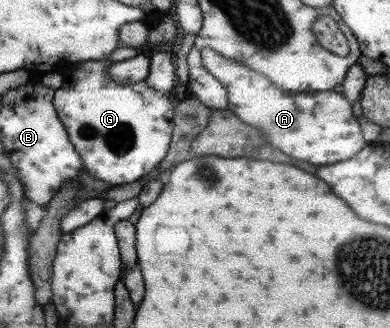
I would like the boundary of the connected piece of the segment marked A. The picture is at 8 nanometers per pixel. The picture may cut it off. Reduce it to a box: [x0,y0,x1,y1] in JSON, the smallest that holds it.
[202,47,368,166]

